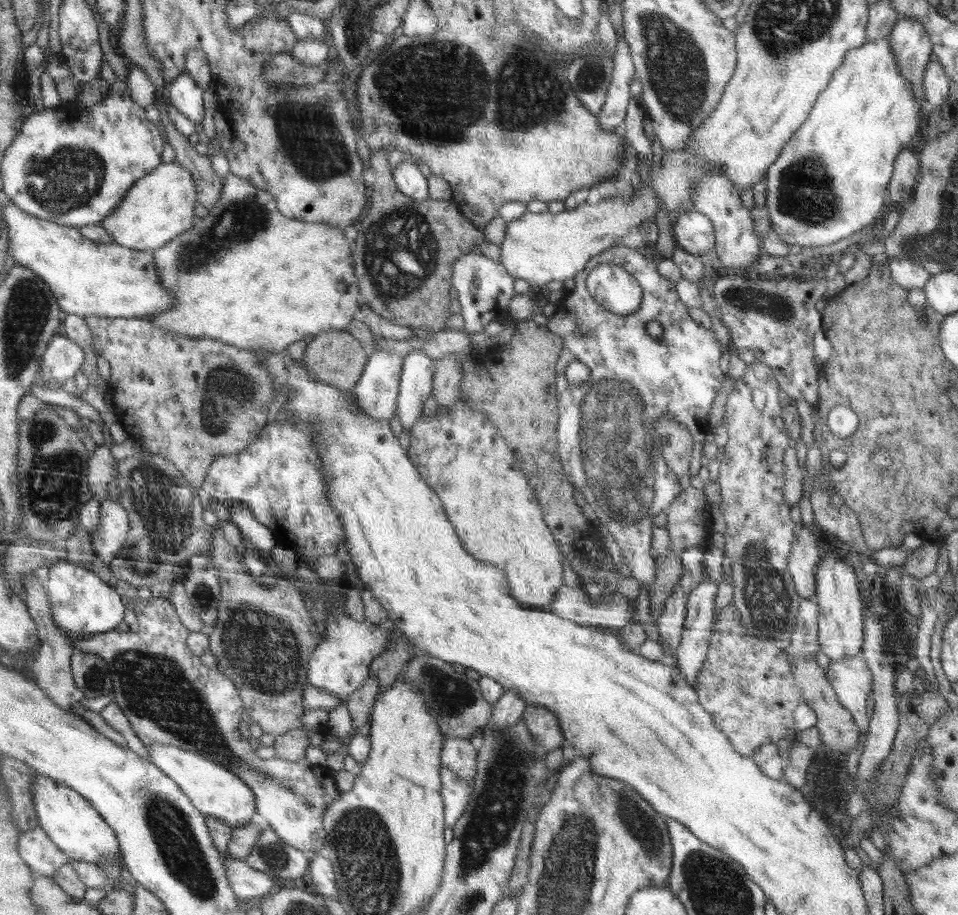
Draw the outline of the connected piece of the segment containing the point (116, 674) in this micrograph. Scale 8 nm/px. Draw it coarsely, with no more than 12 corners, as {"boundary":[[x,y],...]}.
{"boundary":[[169,599],[138,633],[68,642],[110,665],[145,747],[233,771],[307,855],[327,836],[337,771],[258,758],[233,680],[192,656]]}

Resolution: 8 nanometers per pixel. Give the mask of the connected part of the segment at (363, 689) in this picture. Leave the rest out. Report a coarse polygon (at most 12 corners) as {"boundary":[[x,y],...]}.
{"boundary":[[370,677],[344,700],[352,719],[352,734],[370,719],[379,693]]}

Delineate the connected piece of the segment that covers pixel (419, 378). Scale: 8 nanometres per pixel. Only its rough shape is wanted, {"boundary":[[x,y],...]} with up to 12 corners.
{"boundary":[[406,357],[397,418],[410,431],[430,397],[436,360]]}

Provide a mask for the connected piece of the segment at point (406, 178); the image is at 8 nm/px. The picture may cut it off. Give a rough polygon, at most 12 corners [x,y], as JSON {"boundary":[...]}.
{"boundary":[[405,160],[392,172],[402,195],[429,198],[426,176]]}

